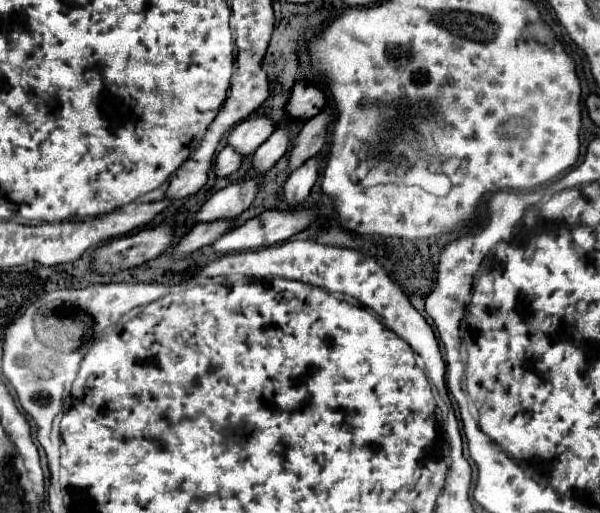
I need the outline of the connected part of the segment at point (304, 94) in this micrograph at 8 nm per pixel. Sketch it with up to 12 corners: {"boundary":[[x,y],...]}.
{"boundary":[[298,80],[286,110],[292,118],[312,118],[324,108],[326,94]]}

